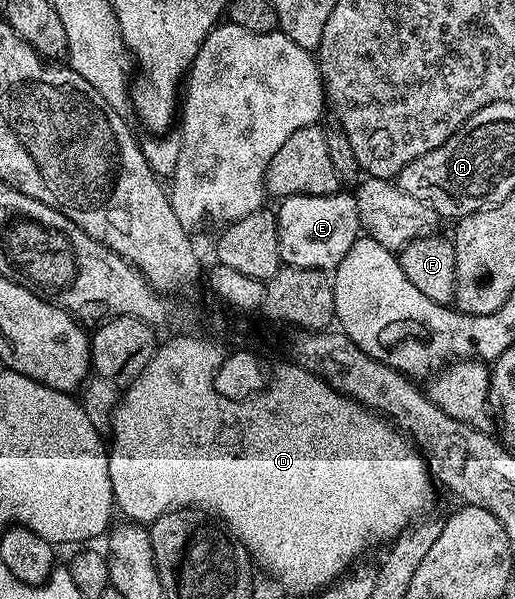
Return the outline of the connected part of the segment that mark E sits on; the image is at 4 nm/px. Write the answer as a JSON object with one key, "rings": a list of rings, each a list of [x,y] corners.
{"rings":[[[342,190],[330,196],[287,196],[275,208],[278,220],[278,244],[282,265],[290,268],[314,268],[332,273],[347,258],[347,250],[362,235],[363,229],[356,195]]]}

